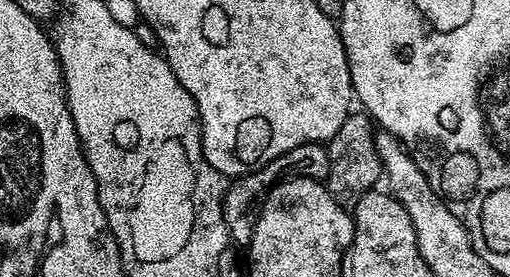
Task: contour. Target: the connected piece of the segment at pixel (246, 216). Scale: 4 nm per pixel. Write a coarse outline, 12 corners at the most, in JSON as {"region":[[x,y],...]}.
{"region":[[306,143],[223,194],[228,240],[250,248],[265,189],[288,179],[323,181],[329,153]]}

